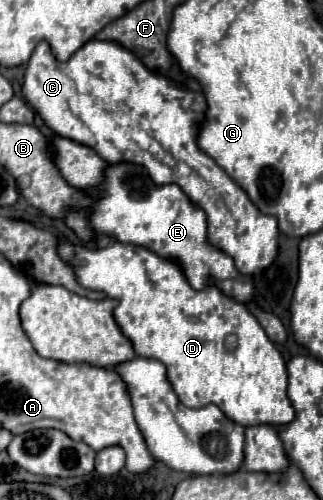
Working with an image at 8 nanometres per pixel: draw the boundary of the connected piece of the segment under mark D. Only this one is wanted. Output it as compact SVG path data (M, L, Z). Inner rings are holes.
M60 240L58 252L66 262L74 264L78 272L78 282L84 288L100 290L108 298L118 300L114 318L120 330L132 340L132 346L138 356L158 360L166 366L168 380L172 382L172 388L184 406L202 408L208 404L218 404L228 418L242 426L268 424L284 428L294 420L294 406L286 394L286 362L278 348L270 342L254 314L244 304L222 296L218 288L204 288L202 292L194 290L188 284L186 276L182 276L178 264L170 264L170 260L162 260L162 256L142 246L114 242L100 250L88 250L76 248L70 242ZM230 334L234 334L238 340L234 350L226 348L226 336Z

